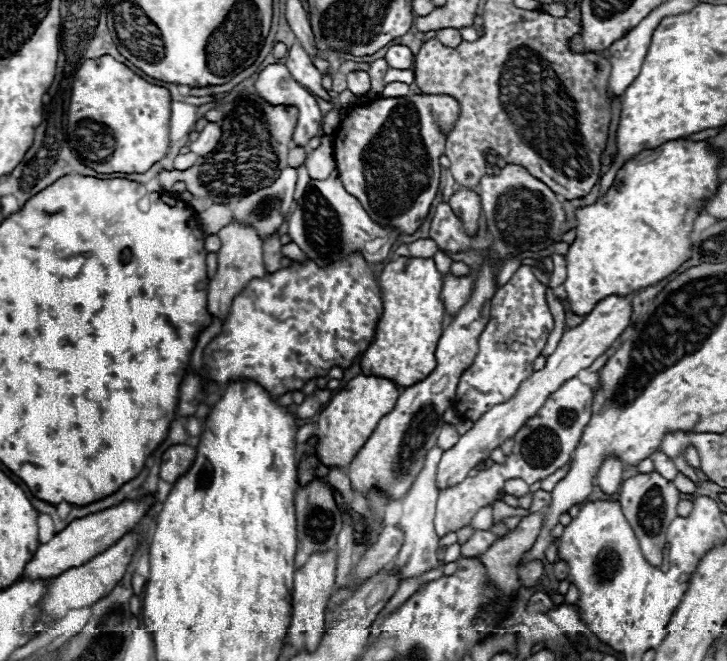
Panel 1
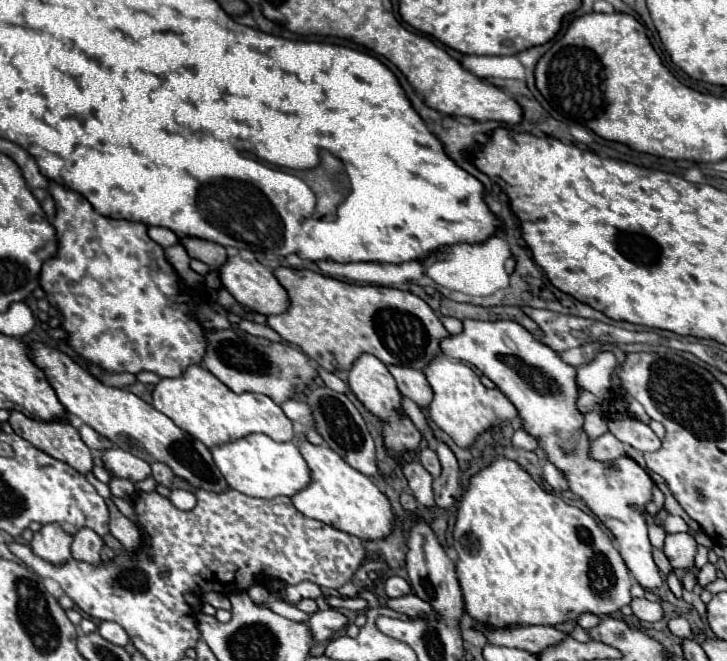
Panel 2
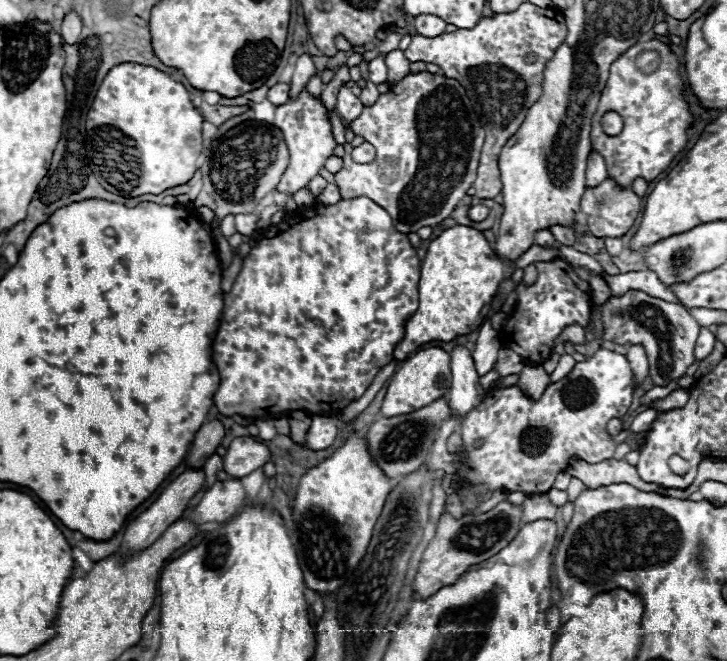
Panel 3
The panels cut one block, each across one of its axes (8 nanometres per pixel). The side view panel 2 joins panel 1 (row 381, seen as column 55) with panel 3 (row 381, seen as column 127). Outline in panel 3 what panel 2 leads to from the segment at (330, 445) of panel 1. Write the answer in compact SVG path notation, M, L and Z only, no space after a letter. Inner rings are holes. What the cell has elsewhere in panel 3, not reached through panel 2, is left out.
M442 348L420 350L414 356L410 356L408 360L404 360L404 364L398 366L394 376L390 378L380 414L384 418L392 418L392 416L400 416L400 414L408 414L408 412L414 412L418 408L424 408L430 402L446 396L450 390L450 382L452 382L450 354Z

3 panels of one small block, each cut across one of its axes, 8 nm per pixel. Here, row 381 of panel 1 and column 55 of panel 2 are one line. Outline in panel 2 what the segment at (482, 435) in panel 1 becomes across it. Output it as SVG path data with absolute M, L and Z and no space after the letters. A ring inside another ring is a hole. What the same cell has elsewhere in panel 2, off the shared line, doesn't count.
M46 524L42 526L40 532L34 534L30 548L38 558L54 566L62 566L66 564L66 560L72 558L70 544L72 544L72 536L66 536L66 532L58 528L58 524Z

